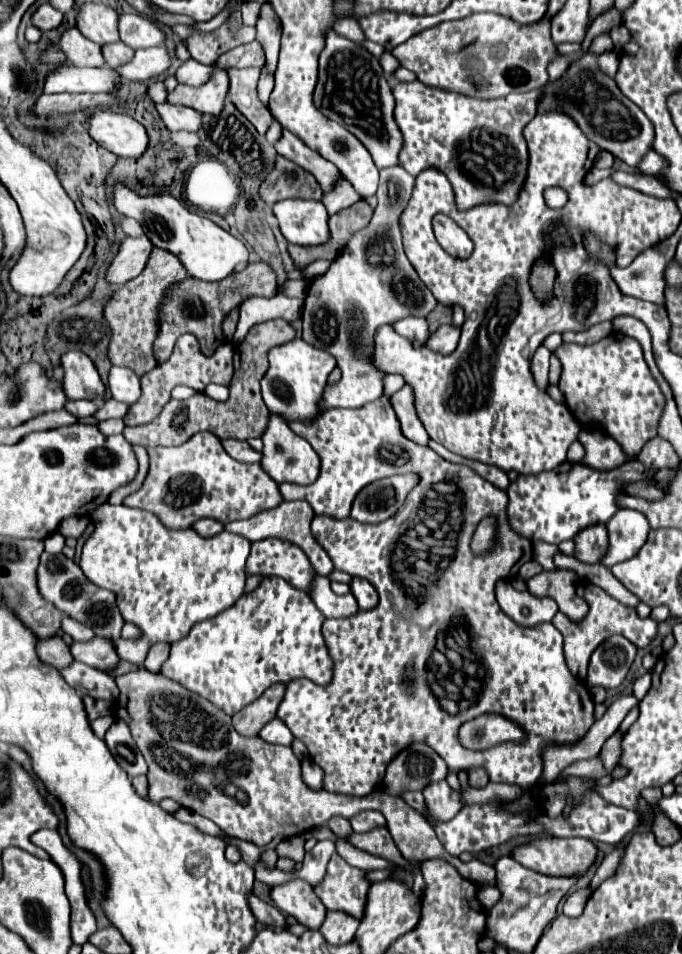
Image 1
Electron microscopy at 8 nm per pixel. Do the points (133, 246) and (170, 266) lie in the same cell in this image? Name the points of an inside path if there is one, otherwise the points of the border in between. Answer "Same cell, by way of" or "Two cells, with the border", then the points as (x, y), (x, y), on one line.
Two cells, with the border (114, 287), (119, 287), (125, 284), (125, 282), (138, 277), (146, 268), (146, 263), (150, 260), (155, 248)

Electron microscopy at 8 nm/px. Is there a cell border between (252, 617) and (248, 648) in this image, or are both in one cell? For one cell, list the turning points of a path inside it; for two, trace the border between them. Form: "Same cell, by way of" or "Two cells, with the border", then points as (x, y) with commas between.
Same cell, by way of (246, 633)

